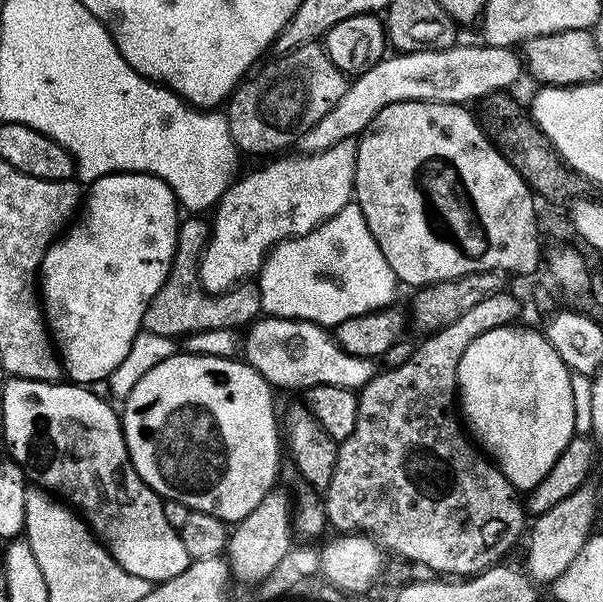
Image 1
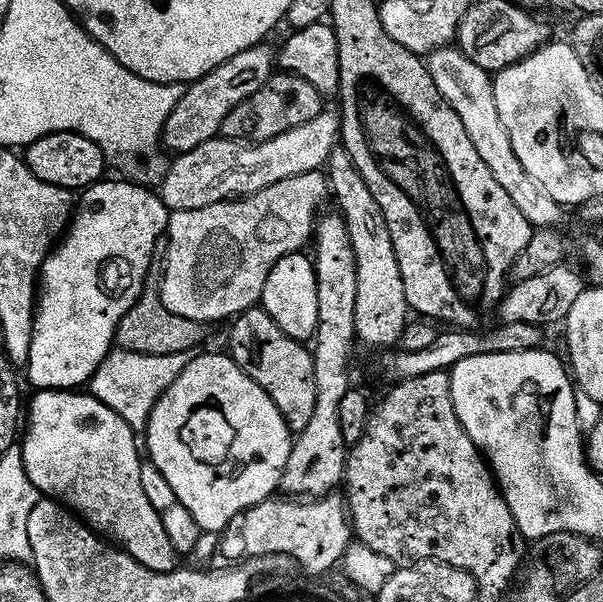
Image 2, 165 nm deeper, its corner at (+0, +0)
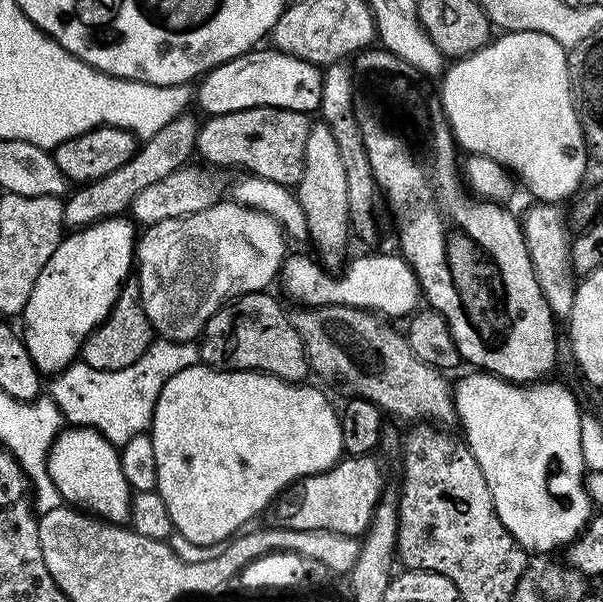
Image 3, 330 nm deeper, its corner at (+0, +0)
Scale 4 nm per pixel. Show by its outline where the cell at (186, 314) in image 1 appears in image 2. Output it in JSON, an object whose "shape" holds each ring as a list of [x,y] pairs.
{"shape":[[[149,271],[146,280],[152,286],[146,286],[141,290],[134,306],[130,306],[130,310],[125,312],[124,317],[118,322],[115,347],[138,354],[178,354],[199,349],[199,344],[208,336],[207,330],[204,329],[207,327],[201,321],[182,318],[182,314],[170,314],[170,310],[162,306],[160,290],[156,287],[160,282],[159,271]]]}

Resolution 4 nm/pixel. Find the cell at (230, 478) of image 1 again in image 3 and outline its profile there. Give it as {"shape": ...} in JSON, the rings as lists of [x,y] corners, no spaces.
{"shape":[[[207,366],[182,370],[174,374],[174,378],[166,382],[166,386],[162,386],[162,394],[158,394],[158,402],[152,415],[150,435],[154,442],[154,458],[158,458],[156,491],[159,492],[162,502],[166,502],[166,510],[170,510],[170,518],[175,531],[181,532],[192,543],[224,544],[229,537],[239,533],[247,525],[244,524],[247,520],[254,519],[264,507],[265,511],[288,485],[295,484],[303,476],[313,476],[336,465],[336,461],[345,455],[337,409],[335,407],[332,409],[331,402],[318,389],[307,388],[308,386],[304,382],[287,384],[285,380],[267,376],[265,372],[238,372]]]}

